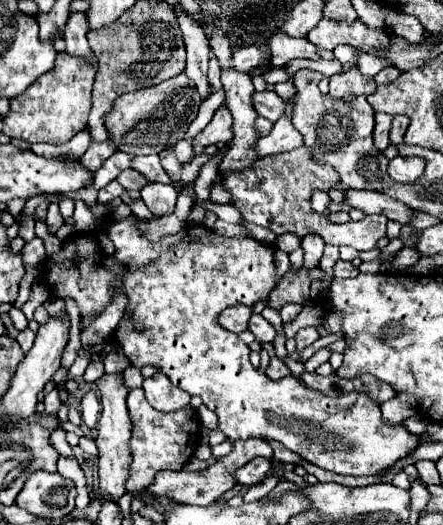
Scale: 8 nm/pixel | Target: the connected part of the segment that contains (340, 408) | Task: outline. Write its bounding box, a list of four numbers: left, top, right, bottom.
[42,215,416,475]

